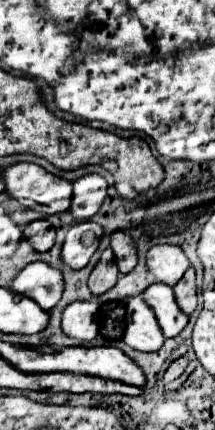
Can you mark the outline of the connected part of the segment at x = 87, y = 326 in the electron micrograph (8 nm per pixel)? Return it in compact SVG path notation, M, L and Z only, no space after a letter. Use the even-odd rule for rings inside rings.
M94 300L90 302L72 302L64 310L62 318L62 330L70 338L78 340L92 340L98 336L98 324L96 324L96 306Z

